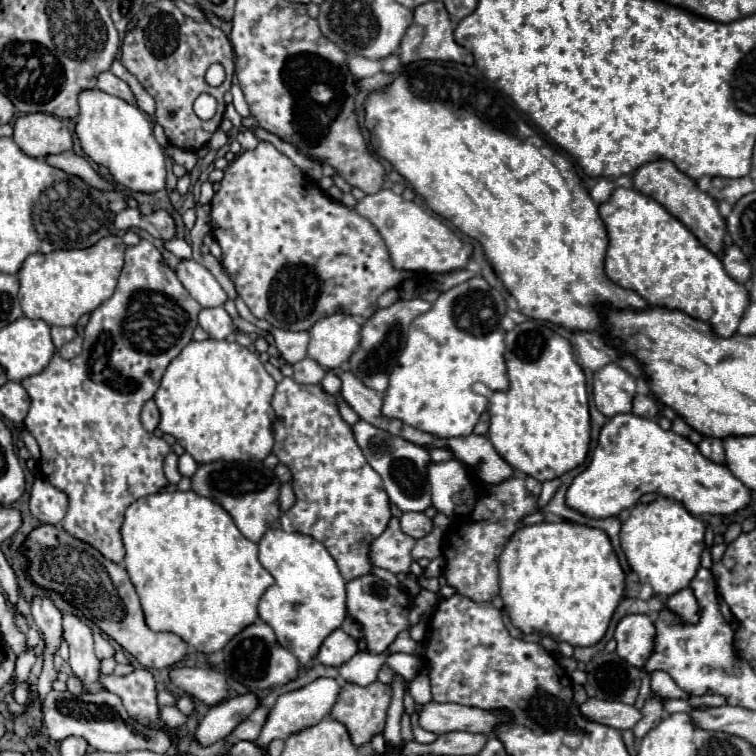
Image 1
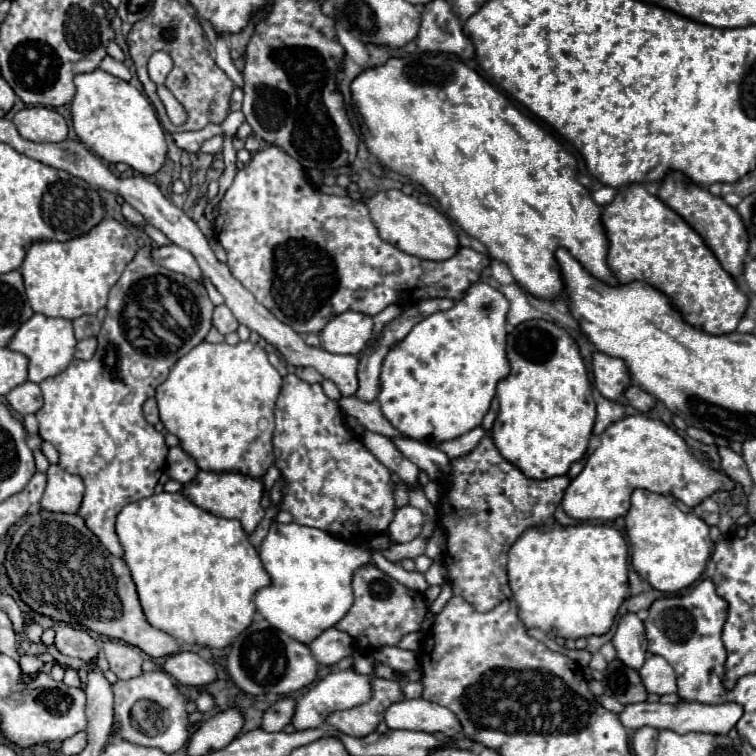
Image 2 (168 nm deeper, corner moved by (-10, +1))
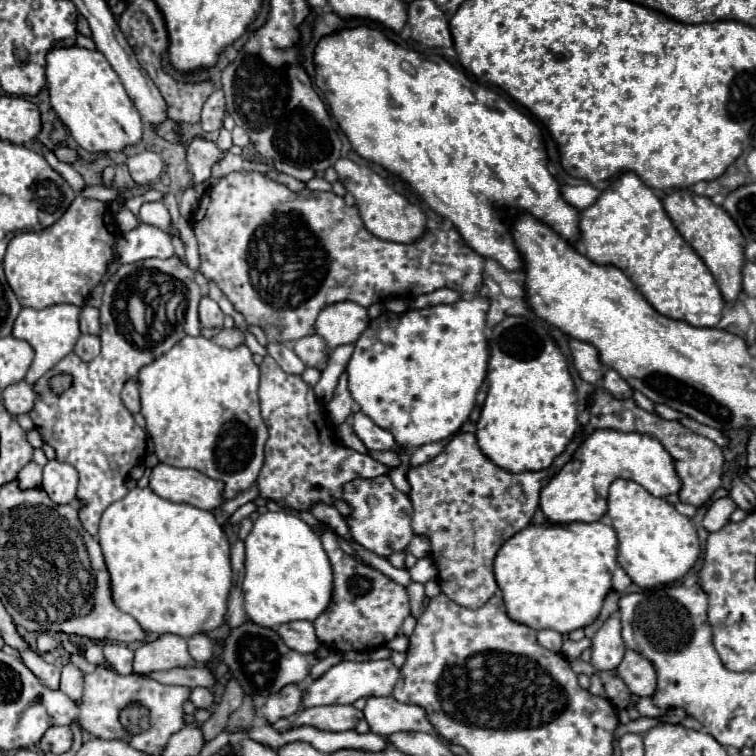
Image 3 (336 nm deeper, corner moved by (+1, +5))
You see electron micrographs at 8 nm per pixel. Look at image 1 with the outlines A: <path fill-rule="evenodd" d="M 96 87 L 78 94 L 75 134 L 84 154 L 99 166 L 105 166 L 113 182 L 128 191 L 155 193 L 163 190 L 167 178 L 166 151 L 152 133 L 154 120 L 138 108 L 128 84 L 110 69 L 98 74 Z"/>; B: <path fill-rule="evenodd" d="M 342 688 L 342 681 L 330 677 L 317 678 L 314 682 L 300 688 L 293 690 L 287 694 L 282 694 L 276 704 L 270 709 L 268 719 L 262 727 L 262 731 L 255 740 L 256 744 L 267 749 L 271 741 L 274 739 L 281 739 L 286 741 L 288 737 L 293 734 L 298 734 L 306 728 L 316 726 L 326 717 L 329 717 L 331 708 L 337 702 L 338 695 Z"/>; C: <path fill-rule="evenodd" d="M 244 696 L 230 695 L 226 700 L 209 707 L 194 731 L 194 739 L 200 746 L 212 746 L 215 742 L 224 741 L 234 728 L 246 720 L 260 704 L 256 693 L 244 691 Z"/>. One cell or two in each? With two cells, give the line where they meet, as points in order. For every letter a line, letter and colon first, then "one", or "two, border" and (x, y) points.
A: two, border (97, 88), (116, 96), (135, 103)
B: one
C: one

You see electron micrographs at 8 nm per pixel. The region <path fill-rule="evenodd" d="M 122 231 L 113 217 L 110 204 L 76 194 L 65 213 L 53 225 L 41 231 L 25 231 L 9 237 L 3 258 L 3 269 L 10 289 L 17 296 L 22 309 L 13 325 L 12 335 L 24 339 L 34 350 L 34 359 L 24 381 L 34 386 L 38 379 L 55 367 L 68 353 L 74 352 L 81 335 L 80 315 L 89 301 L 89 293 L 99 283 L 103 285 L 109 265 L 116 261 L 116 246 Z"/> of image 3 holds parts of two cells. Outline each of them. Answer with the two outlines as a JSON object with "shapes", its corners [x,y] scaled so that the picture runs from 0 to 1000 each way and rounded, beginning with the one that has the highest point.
{"shapes":[[[[102,255],[70,298],[12,313],[3,347],[5,364],[29,406],[52,410],[77,401],[112,405],[123,380],[136,377],[144,351],[153,345],[159,313],[161,306],[146,270]]],[[[77,401],[60,409],[29,406],[17,430],[16,443],[22,448],[32,448],[45,463],[45,475],[32,504],[45,511],[50,501],[73,485],[90,467],[98,466],[99,456],[107,443],[106,417],[110,405],[94,401]]]]}

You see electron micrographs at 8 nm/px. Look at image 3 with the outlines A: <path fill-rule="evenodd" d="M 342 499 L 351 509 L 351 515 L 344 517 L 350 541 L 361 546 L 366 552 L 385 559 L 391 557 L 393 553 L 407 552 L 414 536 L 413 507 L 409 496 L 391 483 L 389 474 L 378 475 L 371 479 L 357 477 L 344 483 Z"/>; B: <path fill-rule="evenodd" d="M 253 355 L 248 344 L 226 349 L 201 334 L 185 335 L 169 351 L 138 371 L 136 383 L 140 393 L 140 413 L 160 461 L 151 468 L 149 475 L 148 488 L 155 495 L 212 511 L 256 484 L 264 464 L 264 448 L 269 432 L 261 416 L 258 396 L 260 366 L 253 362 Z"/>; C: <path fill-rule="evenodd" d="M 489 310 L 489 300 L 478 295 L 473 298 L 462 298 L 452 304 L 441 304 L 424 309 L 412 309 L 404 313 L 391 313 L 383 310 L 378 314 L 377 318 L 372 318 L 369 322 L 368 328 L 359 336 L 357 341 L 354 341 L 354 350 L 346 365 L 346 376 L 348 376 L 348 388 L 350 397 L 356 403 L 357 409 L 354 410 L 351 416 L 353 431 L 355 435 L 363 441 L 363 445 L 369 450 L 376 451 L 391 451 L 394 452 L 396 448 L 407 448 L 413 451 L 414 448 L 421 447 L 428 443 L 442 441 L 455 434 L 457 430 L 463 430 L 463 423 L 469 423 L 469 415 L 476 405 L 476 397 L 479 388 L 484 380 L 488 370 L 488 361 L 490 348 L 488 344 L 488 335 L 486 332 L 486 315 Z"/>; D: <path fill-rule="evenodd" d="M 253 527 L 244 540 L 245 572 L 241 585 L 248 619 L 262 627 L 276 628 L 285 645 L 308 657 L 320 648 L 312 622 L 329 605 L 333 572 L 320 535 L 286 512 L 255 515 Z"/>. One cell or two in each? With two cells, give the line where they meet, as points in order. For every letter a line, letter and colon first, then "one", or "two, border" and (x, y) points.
A: one
B: two, border (159, 462), (195, 468), (210, 478), (219, 480), (222, 485), (221, 496), (225, 500)
C: two, border (356, 409), (384, 428), (400, 447)
D: two, border (311, 622), (303, 619), (290, 620), (275, 627)

